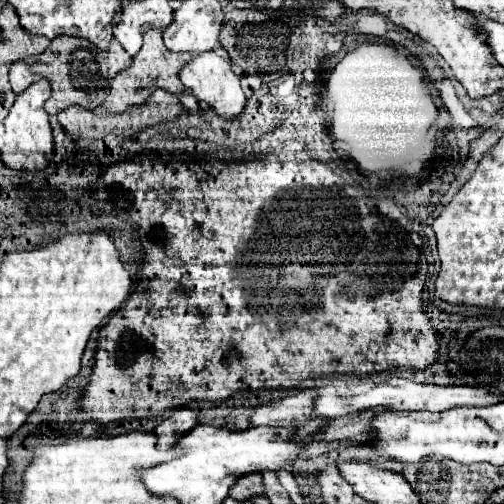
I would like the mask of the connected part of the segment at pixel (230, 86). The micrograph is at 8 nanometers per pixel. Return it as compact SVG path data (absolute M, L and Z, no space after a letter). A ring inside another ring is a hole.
M206 51L206 53L192 57L192 61L188 61L182 67L180 81L184 83L184 87L190 87L194 91L194 97L198 101L208 103L210 109L214 109L218 115L222 115L226 119L234 119L236 115L240 115L240 111L246 105L246 95L240 87L240 77L232 71L230 59L220 57L214 51Z

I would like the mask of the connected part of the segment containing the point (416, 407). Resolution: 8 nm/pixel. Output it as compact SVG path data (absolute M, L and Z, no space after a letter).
M336 377L330 381L330 385L312 387L318 397L314 399L310 417L322 417L322 419L336 419L350 413L358 413L372 407L382 407L384 411L448 411L452 407L488 407L494 403L500 403L502 399L476 387L440 387L440 385L426 385L426 383L414 383L410 379L390 377L384 383L370 383L370 381L358 381L358 377Z

